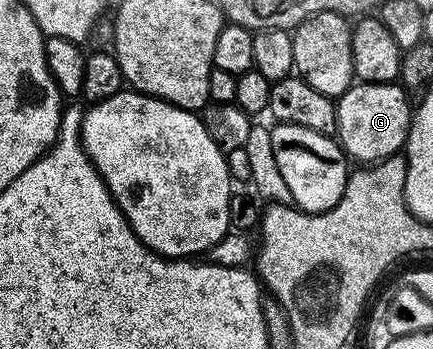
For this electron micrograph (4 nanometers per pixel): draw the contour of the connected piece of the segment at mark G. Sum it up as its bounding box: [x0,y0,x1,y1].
[335,81,413,164]

